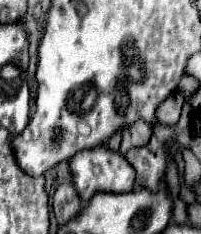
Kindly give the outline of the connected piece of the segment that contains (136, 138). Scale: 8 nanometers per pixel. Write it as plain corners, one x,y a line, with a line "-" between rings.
135,121
133,125
129,125
129,127
125,127
123,131
121,131
121,135
123,135
123,141
121,141
121,153
125,153
127,149
131,149
131,147
141,147
143,143
147,143
147,139
151,137
151,123
147,123
147,121

